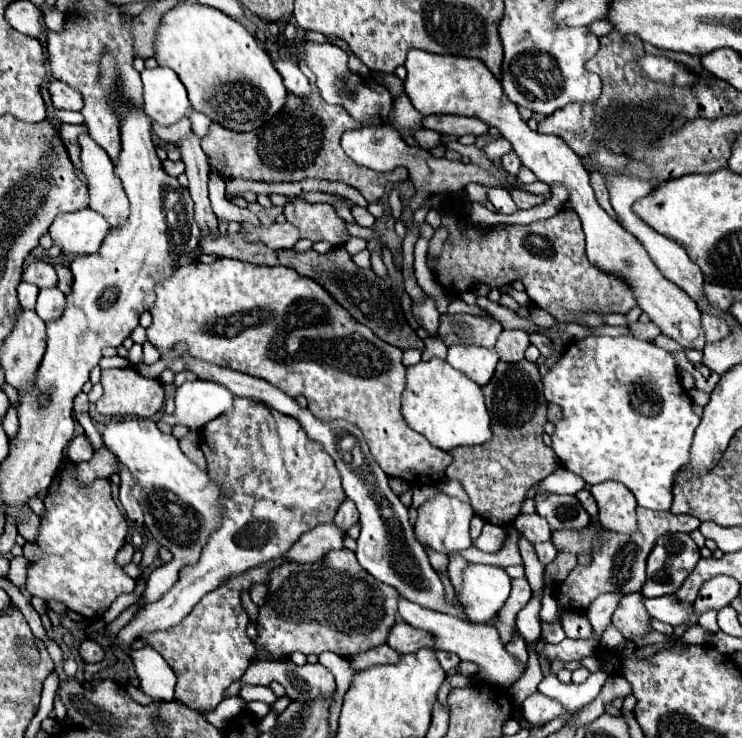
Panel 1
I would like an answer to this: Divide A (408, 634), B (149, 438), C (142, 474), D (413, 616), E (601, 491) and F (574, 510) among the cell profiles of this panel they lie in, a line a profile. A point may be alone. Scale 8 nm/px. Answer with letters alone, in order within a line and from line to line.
A
B C
D
E
F

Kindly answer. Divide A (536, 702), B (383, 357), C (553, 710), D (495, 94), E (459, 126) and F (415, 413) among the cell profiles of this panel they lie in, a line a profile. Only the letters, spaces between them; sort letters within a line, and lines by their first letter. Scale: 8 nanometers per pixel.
A C
B
D
E
F

